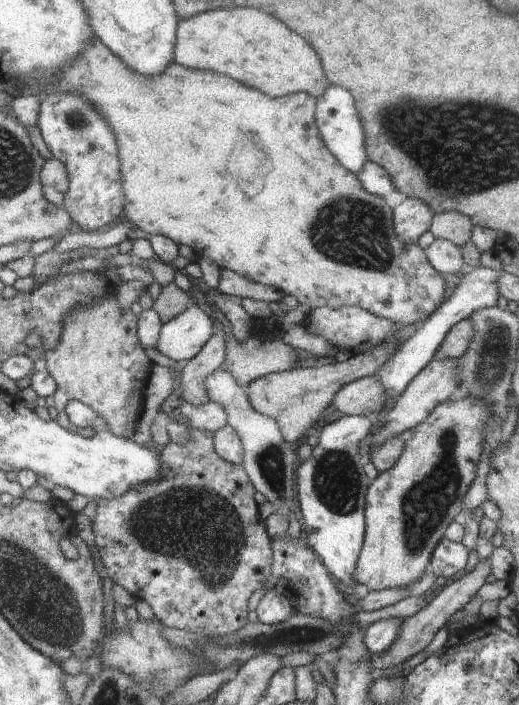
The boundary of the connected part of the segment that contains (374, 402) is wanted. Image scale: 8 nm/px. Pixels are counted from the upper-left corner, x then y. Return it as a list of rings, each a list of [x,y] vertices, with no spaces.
[[[375,376],[348,381],[335,396],[334,406],[344,415],[375,416],[386,401],[386,390]]]

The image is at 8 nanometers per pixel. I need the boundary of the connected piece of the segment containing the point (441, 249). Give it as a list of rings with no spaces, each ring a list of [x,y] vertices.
[[[436,239],[432,246],[429,246],[427,249],[425,249],[425,253],[427,254],[431,265],[433,265],[441,275],[459,275],[460,273],[463,273],[464,269],[466,268],[465,260],[463,260],[463,252],[461,252],[461,247],[455,245],[449,240]]]

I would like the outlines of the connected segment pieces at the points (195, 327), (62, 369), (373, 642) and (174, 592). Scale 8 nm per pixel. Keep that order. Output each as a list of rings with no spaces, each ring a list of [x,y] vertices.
[[[192,304],[178,318],[165,323],[158,344],[158,353],[184,364],[193,360],[214,333],[213,319],[209,314]]]
[[[114,292],[91,306],[81,306],[66,320],[59,347],[46,353],[45,369],[59,386],[54,395],[58,411],[55,421],[62,428],[83,437],[95,436],[93,428],[77,428],[65,414],[65,406],[78,401],[93,408],[112,434],[123,439],[134,438],[153,366],[138,338],[138,318],[130,308],[123,310]]]
[[[398,617],[382,619],[366,630],[366,646],[373,655],[383,655],[399,639],[404,620]]]
[[[191,429],[185,443],[176,444],[171,442],[163,448],[162,458],[170,470],[165,472],[161,479],[147,485],[140,485],[128,494],[118,498],[95,500],[97,517],[93,520],[91,526],[108,577],[113,583],[117,583],[128,591],[133,598],[146,601],[153,610],[155,619],[171,631],[178,629],[207,635],[227,635],[228,633],[238,632],[249,623],[249,620],[247,620],[249,596],[255,590],[265,588],[264,584],[270,578],[270,571],[274,564],[273,542],[267,534],[265,521],[261,519],[259,506],[255,502],[256,487],[247,475],[246,469],[242,465],[235,465],[224,460],[217,453],[214,443],[215,433],[202,429]]]

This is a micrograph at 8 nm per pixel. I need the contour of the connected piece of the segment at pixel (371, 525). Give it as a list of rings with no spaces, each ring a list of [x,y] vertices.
[[[467,396],[457,402],[443,402],[439,404],[433,413],[414,430],[413,437],[405,442],[403,455],[395,464],[393,469],[379,473],[369,486],[369,492],[366,497],[366,543],[364,544],[361,557],[359,558],[358,568],[356,569],[356,578],[359,583],[367,586],[369,592],[382,589],[391,589],[393,587],[406,587],[410,583],[417,581],[427,571],[429,561],[432,560],[434,551],[438,548],[441,540],[446,536],[447,530],[451,524],[464,512],[466,508],[466,497],[478,476],[477,460],[483,456],[484,425],[488,424],[488,419],[492,416],[490,408],[481,397]]]

